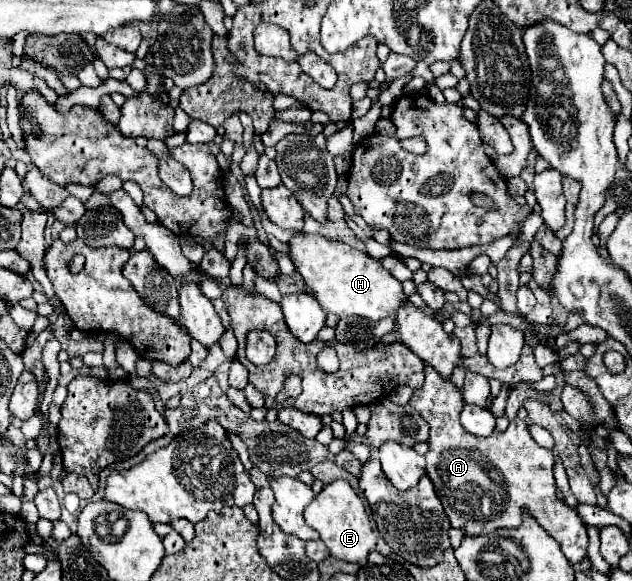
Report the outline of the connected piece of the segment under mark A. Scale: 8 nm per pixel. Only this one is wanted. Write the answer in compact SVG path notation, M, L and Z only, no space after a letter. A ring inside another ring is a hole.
M426 365L426 379L410 397L410 405L430 425L430 451L426 453L426 475L432 479L436 493L454 529L462 529L470 537L488 535L498 529L514 529L522 523L522 513L534 517L562 547L572 565L586 559L588 531L584 521L564 501L556 497L554 465L556 455L540 447L528 433L528 425L520 419L510 421L504 433L494 431L490 437L474 437L460 425L460 409L464 407L462 391L452 381L442 379ZM510 485L510 511L508 511ZM486 489L486 515L472 515L472 505L466 499L480 501Z

